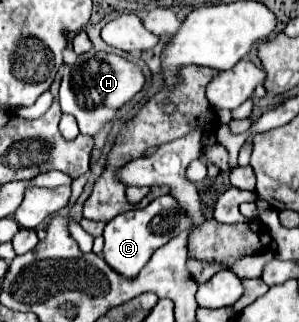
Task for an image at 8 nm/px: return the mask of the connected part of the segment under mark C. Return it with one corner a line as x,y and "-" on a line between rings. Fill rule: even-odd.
163,195
153,199
147,207
143,209
133,209
125,211
117,217
113,217
105,225
105,249
103,249
103,259
121,275
125,277
135,277
143,265
151,259
151,255
163,247
171,237
179,235
179,231
193,227
191,217
179,207
177,199
173,195

